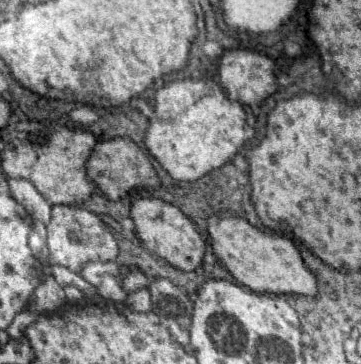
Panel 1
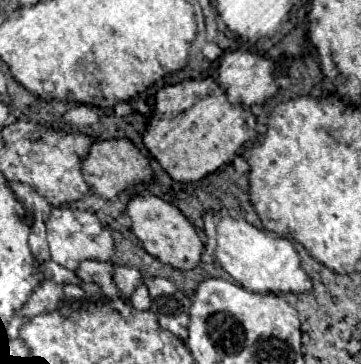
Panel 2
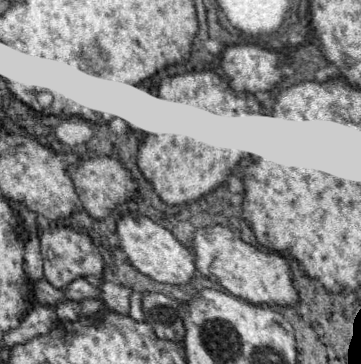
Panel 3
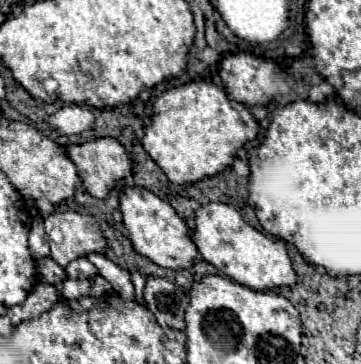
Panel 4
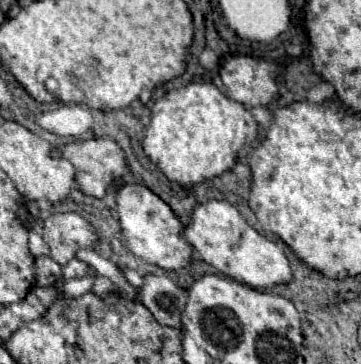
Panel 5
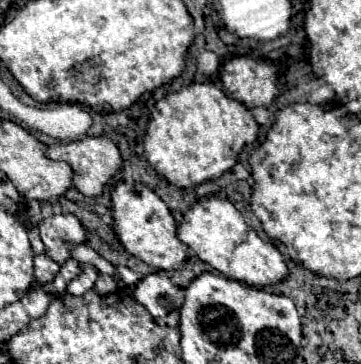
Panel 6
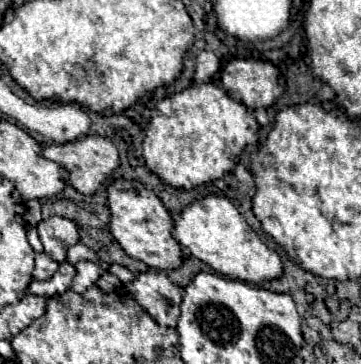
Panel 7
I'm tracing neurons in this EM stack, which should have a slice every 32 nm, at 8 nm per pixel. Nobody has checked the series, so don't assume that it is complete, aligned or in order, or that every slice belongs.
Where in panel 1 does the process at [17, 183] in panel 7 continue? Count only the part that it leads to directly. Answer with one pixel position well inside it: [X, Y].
[54, 159]

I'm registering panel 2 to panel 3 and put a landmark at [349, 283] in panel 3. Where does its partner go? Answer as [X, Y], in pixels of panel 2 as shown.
[354, 267]

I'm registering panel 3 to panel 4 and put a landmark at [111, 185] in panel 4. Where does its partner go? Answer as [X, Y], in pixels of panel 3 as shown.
[105, 206]

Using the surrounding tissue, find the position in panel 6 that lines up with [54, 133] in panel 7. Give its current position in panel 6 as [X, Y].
[54, 133]

